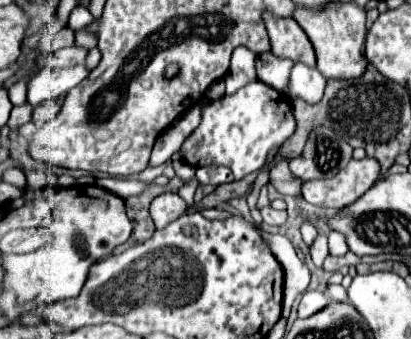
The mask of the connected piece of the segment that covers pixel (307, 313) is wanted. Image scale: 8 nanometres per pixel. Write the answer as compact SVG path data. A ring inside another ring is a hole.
M318 291L307 292L303 295L298 307L298 317L308 318L330 303L330 299L324 299L326 295Z

